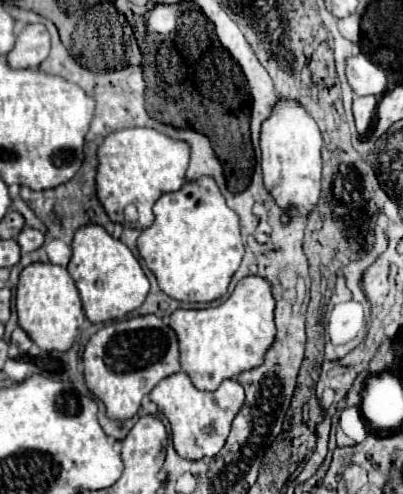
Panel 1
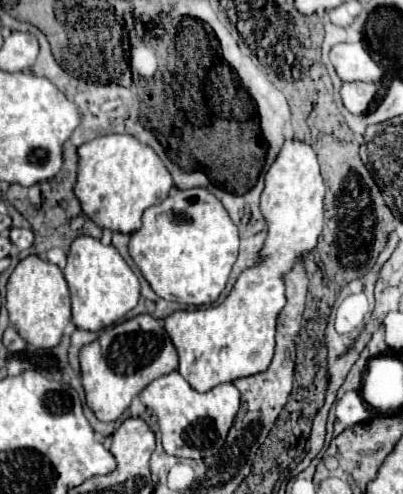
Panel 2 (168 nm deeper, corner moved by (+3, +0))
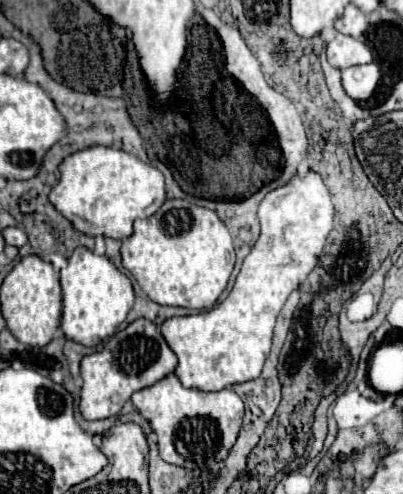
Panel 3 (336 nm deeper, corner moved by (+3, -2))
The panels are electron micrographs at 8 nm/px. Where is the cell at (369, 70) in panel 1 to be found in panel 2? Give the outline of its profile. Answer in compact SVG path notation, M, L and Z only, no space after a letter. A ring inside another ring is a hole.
M339 43L329 51L329 59L341 81L379 81L384 74L361 43Z

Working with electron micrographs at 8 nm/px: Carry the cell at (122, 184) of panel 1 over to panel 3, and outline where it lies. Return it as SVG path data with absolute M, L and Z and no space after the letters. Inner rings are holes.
M93 145L93 147L87 147L83 151L77 151L77 153L65 157L63 163L59 165L59 169L61 169L61 181L53 187L49 199L55 205L55 209L61 215L65 215L75 225L75 229L79 229L85 235L93 235L93 237L103 235L103 237L111 237L111 239L125 239L133 233L133 221L137 217L153 215L155 211L159 211L163 201L167 199L163 173L157 167L143 163L141 159L137 159L135 155L131 155L123 149Z

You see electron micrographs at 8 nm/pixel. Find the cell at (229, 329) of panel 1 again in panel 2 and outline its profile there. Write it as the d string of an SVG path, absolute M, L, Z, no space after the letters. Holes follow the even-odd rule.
M287 139L277 161L271 165L271 169L265 175L265 189L261 193L261 213L267 221L269 235L259 251L259 259L255 261L255 265L247 267L241 273L233 291L219 307L209 307L199 311L175 311L165 319L165 331L169 333L179 353L177 371L195 391L205 393L221 383L231 383L241 377L263 373L269 367L275 349L275 319L287 301L283 277L293 269L293 265L299 259L303 259L307 253L311 253L317 247L317 239L323 229L323 197L325 197L325 185L319 173L315 151L311 149L311 145L303 141Z

